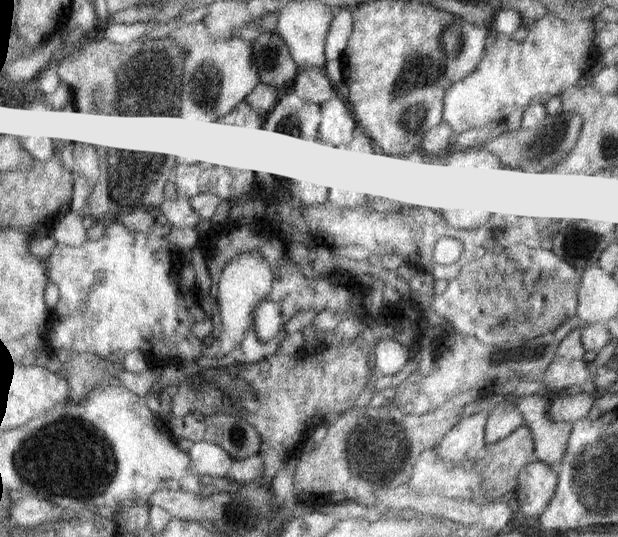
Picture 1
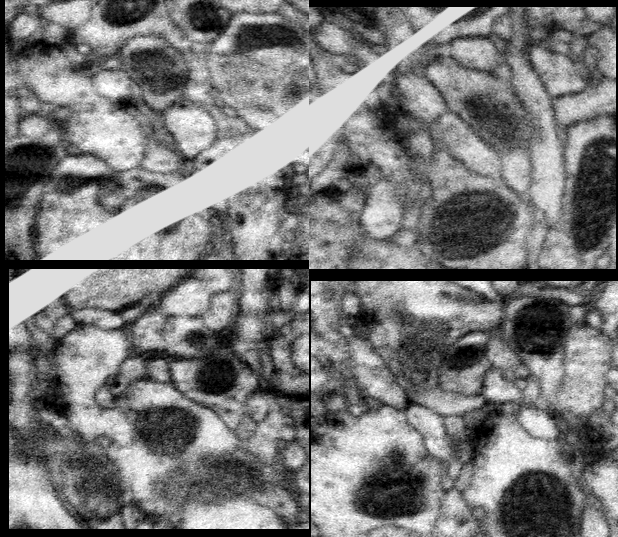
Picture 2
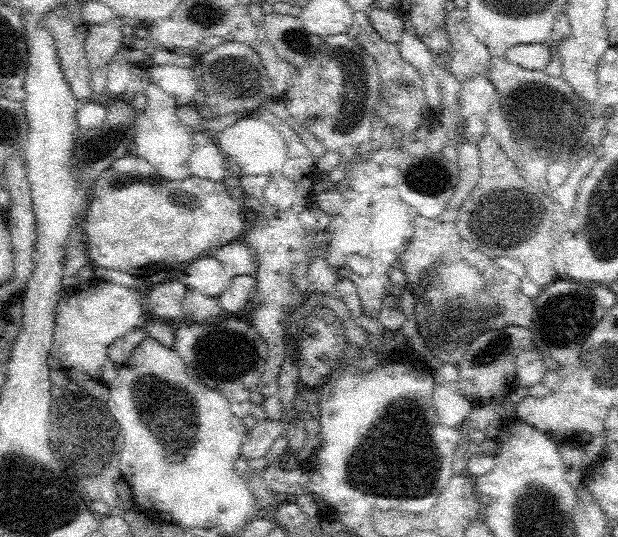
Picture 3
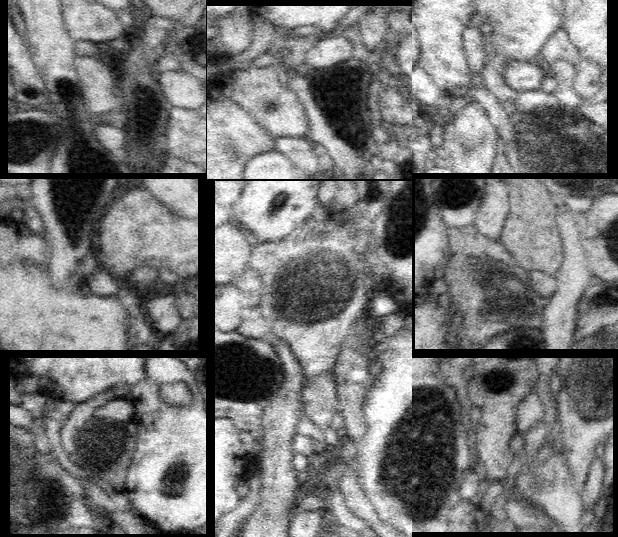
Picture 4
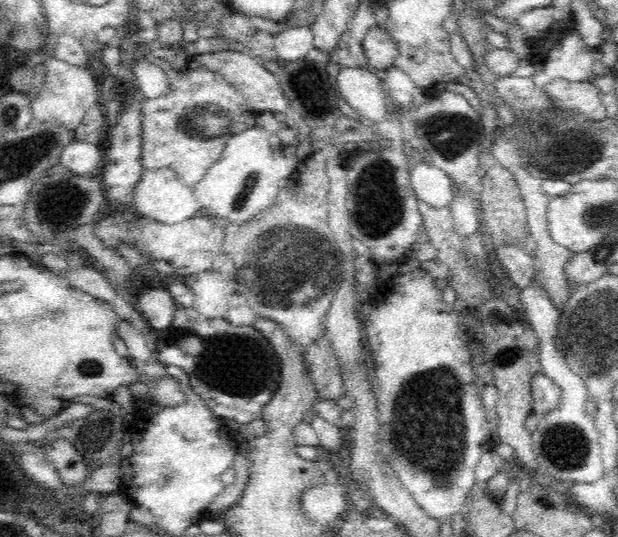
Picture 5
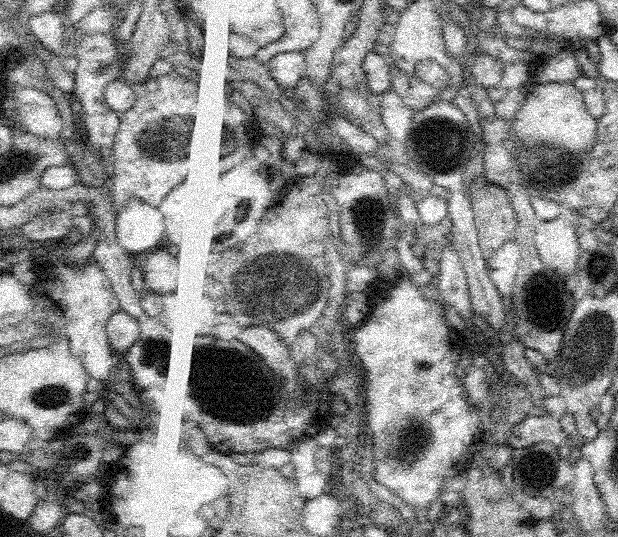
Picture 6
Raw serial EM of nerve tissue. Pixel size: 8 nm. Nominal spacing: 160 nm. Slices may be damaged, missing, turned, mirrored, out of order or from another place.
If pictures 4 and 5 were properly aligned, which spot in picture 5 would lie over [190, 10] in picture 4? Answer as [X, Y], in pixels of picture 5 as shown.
[161, 4]

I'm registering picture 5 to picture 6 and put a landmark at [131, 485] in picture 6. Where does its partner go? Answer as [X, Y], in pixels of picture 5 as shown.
[157, 455]

